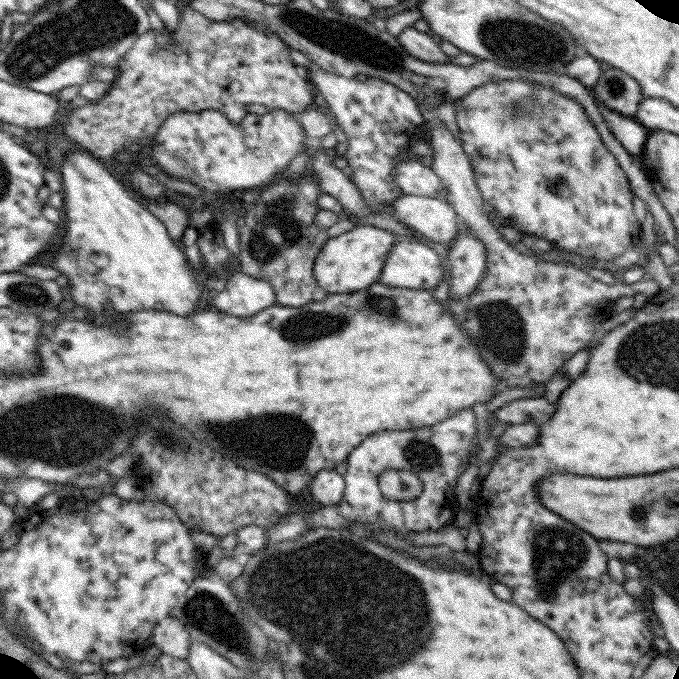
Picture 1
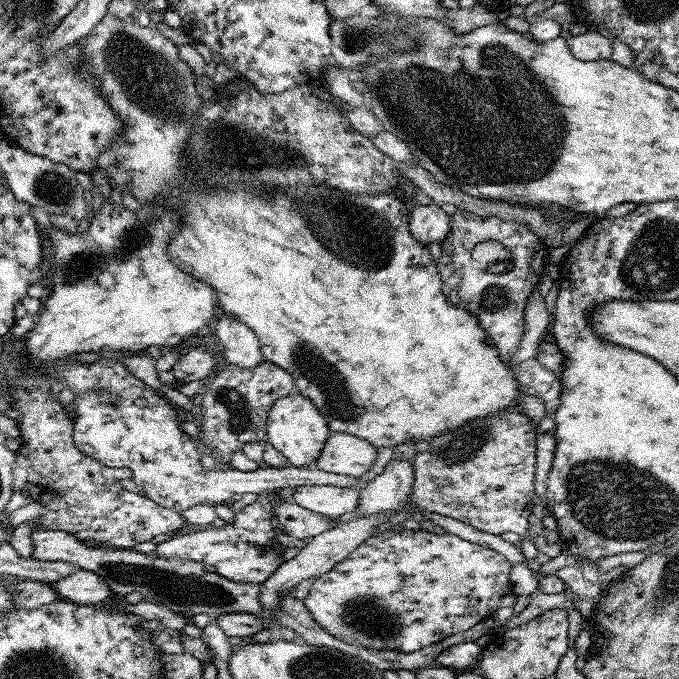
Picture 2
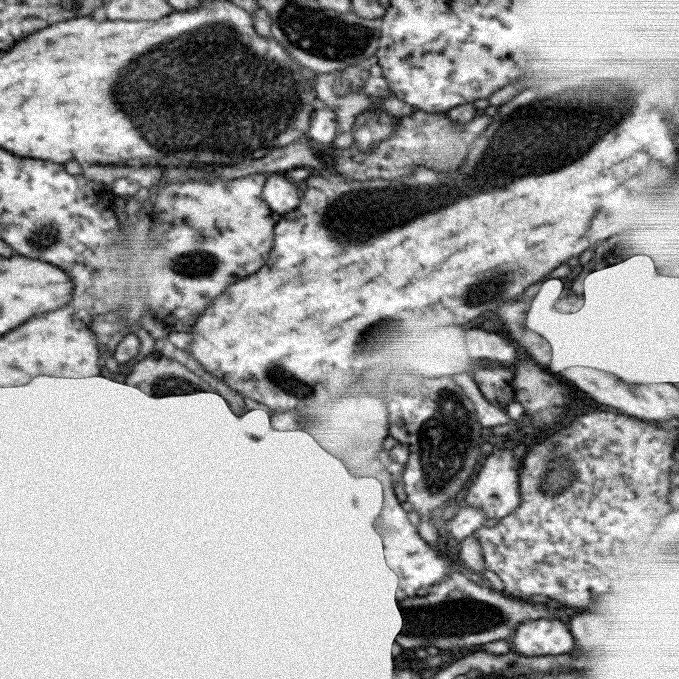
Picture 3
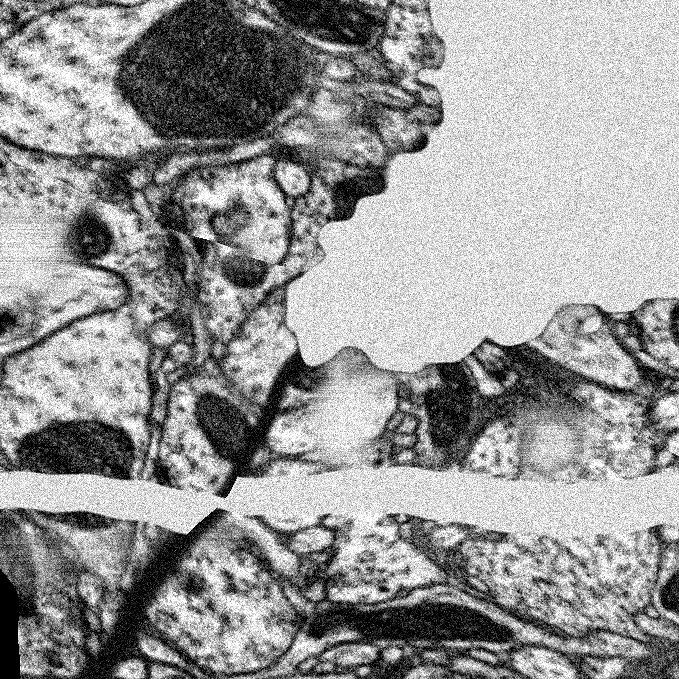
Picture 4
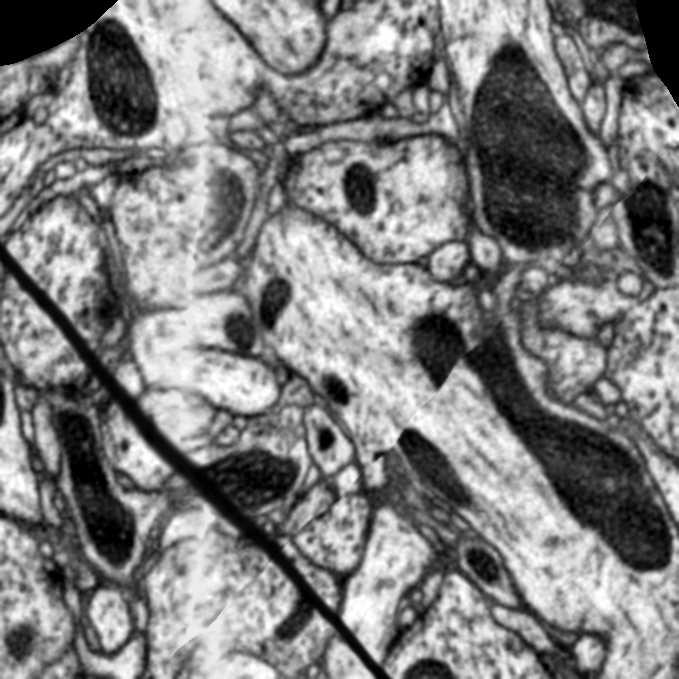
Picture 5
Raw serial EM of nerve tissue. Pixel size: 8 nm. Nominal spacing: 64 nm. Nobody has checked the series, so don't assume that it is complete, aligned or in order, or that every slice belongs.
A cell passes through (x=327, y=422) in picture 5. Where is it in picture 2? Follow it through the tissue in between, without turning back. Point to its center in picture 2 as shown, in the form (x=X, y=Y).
(x=240, y=345)

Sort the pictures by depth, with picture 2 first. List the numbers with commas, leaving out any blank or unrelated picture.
2, 1, 4, 3, 5

